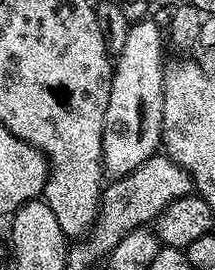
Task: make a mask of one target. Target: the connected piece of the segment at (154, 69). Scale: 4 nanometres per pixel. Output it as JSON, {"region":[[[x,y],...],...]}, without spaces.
{"region":[[[147,17],[139,23],[129,24],[125,29],[126,36],[122,39],[122,48],[116,51],[113,60],[114,80],[108,101],[108,113],[104,117],[104,137],[102,138],[102,166],[105,174],[110,177],[127,175],[132,169],[139,167],[148,157],[152,157],[162,141],[162,122],[164,121],[164,77],[162,68],[162,43],[164,47],[164,31]]]}

